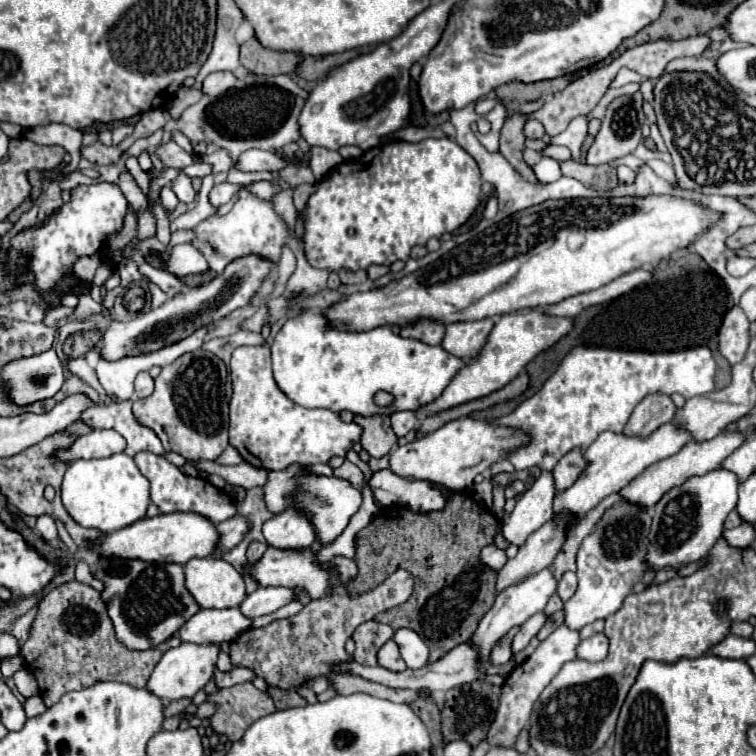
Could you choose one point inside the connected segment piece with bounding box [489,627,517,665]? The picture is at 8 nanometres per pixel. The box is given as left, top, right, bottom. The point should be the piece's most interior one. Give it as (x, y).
(502, 653)

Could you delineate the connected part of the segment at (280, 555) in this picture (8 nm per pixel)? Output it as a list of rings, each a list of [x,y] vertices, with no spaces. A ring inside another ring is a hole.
[[[267,547],[263,557],[257,563],[245,563],[243,575],[251,575],[259,587],[291,587],[291,589],[305,589],[311,599],[323,597],[327,585],[331,583],[331,575],[315,563],[315,555],[309,549],[303,551],[281,551]]]

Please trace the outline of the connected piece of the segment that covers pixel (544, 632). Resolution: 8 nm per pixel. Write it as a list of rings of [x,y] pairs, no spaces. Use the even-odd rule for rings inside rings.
[[[557,611],[557,613],[553,613],[553,615],[547,619],[547,623],[543,625],[543,629],[537,633],[537,639],[539,639],[539,641],[547,639],[559,625],[563,625],[563,611]]]

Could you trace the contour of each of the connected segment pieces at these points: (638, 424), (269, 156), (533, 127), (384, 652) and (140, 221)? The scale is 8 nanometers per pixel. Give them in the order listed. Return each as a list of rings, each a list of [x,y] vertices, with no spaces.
[[[649,395],[635,407],[627,427],[623,429],[623,435],[639,435],[645,439],[663,423],[669,423],[673,417],[675,405],[667,395]]]
[[[251,149],[245,151],[239,157],[237,169],[241,171],[269,171],[269,173],[277,173],[281,169],[285,169],[289,165],[289,161],[277,153],[271,151],[259,151],[259,149]]]
[[[529,119],[529,121],[525,123],[525,127],[523,127],[523,133],[525,133],[527,139],[541,139],[541,137],[545,135],[545,129],[543,129],[543,125],[541,125],[539,121]]]
[[[387,641],[381,649],[379,649],[379,655],[377,655],[377,661],[381,667],[389,669],[389,671],[403,671],[407,669],[407,665],[403,663],[403,657],[399,653],[399,647],[393,643],[393,641]]]
[[[153,205],[147,207],[147,211],[137,215],[137,241],[149,239],[157,233],[157,225],[155,225],[155,215],[153,215]]]

